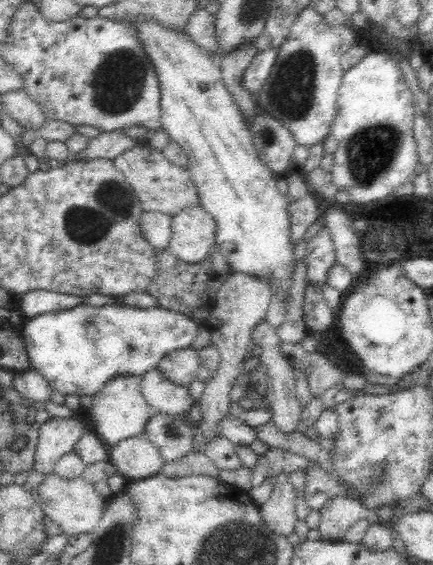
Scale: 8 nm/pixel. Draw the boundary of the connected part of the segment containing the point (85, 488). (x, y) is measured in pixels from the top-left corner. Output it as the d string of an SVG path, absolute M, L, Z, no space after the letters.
M55 472L44 473L37 492L40 494L39 503L44 513L56 522L61 532L67 536L91 533L101 520L108 499L97 493L93 485L82 477L66 479Z

